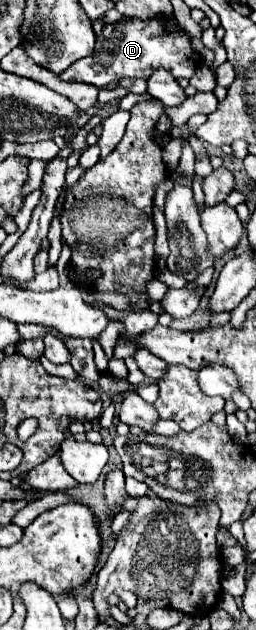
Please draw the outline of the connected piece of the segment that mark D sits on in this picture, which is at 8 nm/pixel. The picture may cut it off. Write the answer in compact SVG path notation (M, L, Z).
M123 18L103 28L97 36L97 44L91 56L71 64L61 78L69 82L85 82L97 88L107 86L109 82L117 82L123 78L149 78L157 68L169 70L175 78L191 78L201 64L199 52L191 48L191 36L175 28L175 34L163 34L159 22L139 22L139 18Z

